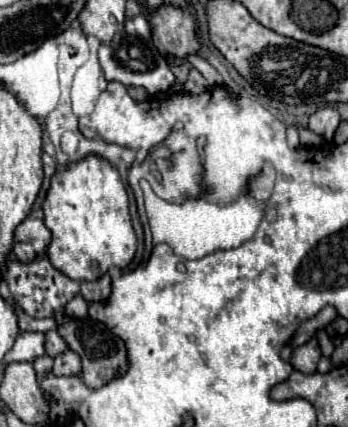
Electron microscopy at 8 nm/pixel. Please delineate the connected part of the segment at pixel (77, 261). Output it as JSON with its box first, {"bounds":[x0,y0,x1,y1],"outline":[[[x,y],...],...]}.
{"bounds":[42,154,136,282],"outline":[[[92,154],[54,174],[42,208],[44,222],[52,232],[48,258],[68,278],[76,278],[76,282],[102,278],[112,266],[126,268],[134,260],[136,234],[128,214],[128,196],[118,170],[106,160]]]}

